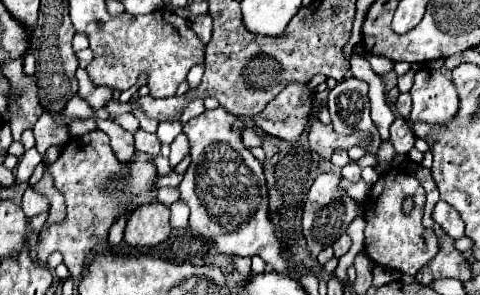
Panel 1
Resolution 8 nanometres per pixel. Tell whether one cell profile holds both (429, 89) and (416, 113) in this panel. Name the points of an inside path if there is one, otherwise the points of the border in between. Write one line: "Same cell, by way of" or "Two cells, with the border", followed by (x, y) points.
Same cell, by way of (419, 99)

